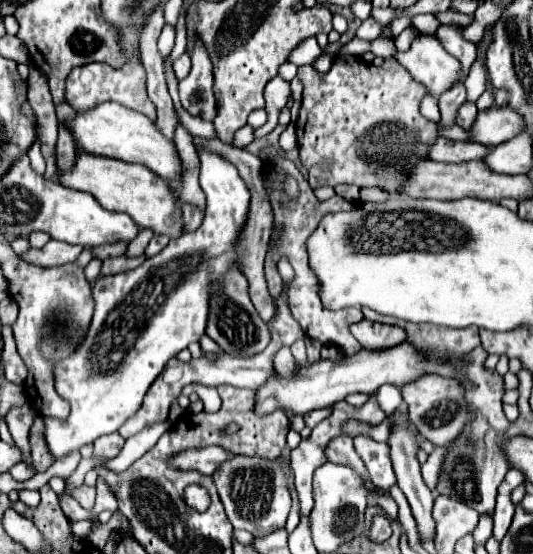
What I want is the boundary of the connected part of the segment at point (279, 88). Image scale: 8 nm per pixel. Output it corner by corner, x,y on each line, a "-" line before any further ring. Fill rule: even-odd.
274,77
272,81
268,81
268,85
264,89
264,97
266,97
268,123
254,131
256,139
264,137
266,133
270,133
278,125
278,113
288,103
288,97
290,97
290,83
284,81
284,79
280,79
280,77

